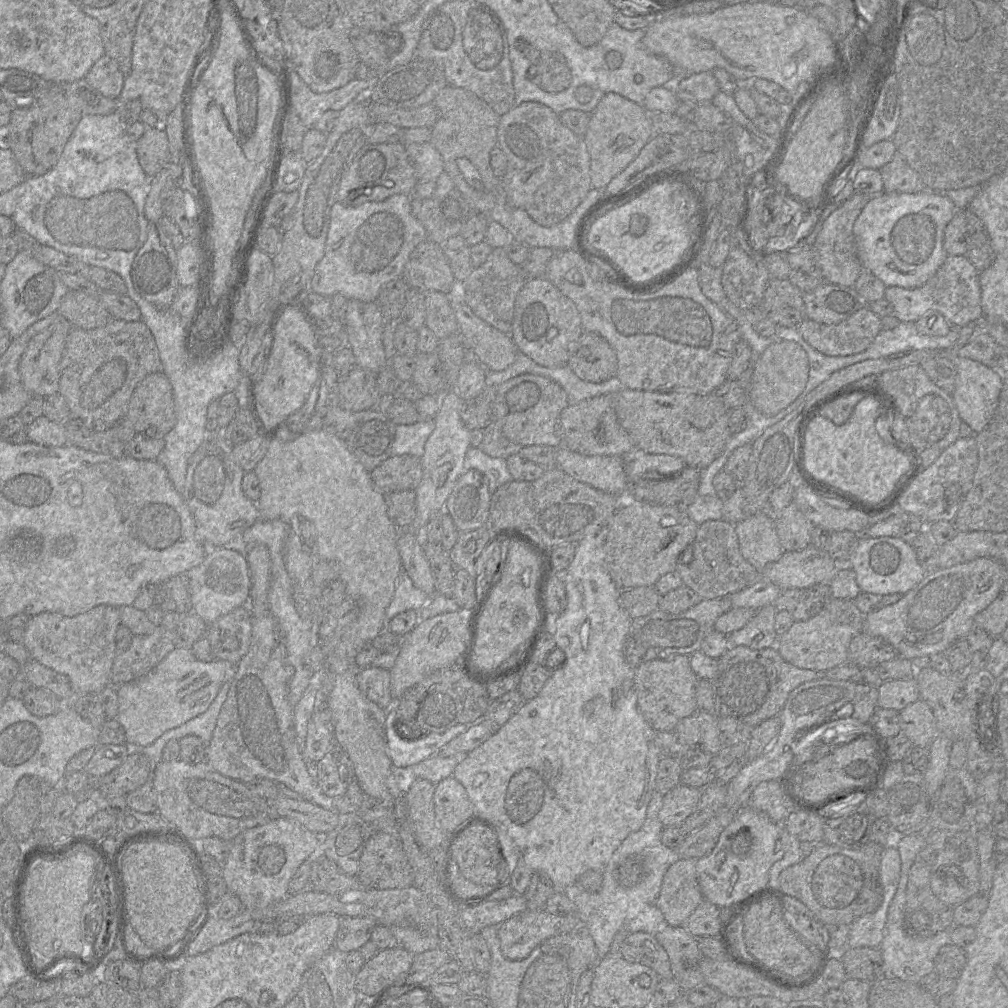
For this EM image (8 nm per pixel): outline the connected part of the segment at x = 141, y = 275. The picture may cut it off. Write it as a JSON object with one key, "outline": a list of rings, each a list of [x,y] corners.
{"outline":[[[159,221],[149,222],[148,238],[134,258],[131,277],[136,291],[146,301],[161,310],[170,308],[180,287],[177,279],[177,249],[161,228]]]}

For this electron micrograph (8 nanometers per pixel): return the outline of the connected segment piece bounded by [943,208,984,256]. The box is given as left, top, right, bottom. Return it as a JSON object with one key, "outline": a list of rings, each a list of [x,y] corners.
{"outline":[[[967,208],[957,210],[945,228],[943,246],[947,255],[966,255],[966,240],[977,230],[984,230],[981,220]]]}

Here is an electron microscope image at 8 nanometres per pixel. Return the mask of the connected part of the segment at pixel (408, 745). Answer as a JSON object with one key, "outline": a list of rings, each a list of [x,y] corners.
{"outline":[[[396,706],[386,710],[385,735],[387,753],[394,767],[414,766],[426,759],[437,756],[439,750],[461,733],[476,726],[477,722],[454,726],[443,733],[430,733],[417,740],[405,740],[397,735]]]}

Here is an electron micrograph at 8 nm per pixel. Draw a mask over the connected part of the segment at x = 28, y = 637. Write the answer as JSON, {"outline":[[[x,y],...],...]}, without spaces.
{"outline":[[[98,605],[73,617],[56,612],[42,612],[30,618],[24,630],[23,645],[30,654],[30,660],[35,660],[69,678],[74,697],[88,693],[100,693],[111,684],[112,666],[117,655],[116,631],[120,625],[120,609],[111,605]]]}

